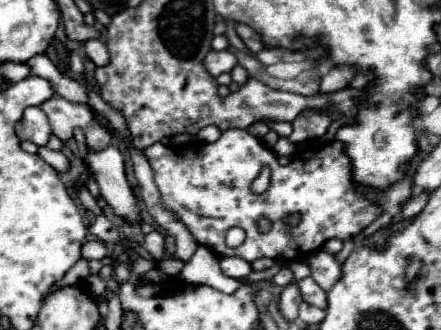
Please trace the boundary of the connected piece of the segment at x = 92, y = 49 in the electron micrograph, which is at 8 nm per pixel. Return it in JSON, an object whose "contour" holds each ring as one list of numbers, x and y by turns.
{"contour":[[87,40,85,42,87,56,95,62,95,66,107,66,109,64,109,50,101,40]]}

